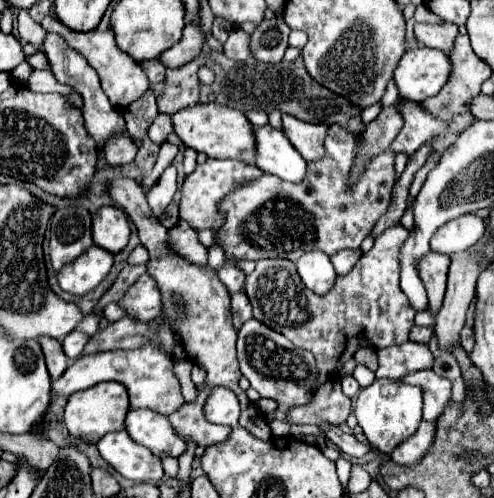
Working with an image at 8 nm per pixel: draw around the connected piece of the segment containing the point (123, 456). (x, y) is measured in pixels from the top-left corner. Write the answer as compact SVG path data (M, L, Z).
M125 430L109 432L97 442L101 458L133 482L157 482L163 476L161 460L145 446L133 442Z

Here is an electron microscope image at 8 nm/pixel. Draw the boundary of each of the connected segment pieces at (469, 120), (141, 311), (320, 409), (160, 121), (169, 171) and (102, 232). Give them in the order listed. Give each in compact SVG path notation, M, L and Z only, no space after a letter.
M411 100L399 102L397 108L399 108L399 114L403 116L403 128L393 140L391 150L395 154L405 154L407 158L415 156L415 152L421 146L451 134L461 134L463 130L467 130L471 124L477 122L477 118L471 116L471 112L455 114L449 122L443 122L435 118L431 112L427 112L423 104L415 104Z
M143 274L125 294L119 304L127 310L127 314L135 314L137 320L153 320L163 318L171 324L171 320L161 310L161 294L155 280L149 274Z
M339 380L325 382L313 396L307 406L299 406L291 410L287 420L273 420L269 423L272 437L290 436L292 424L321 426L321 424L345 424L347 416L351 414L351 400L341 392Z
M159 112L157 118L149 124L147 128L147 136L151 142L155 144L163 144L169 136L169 132L173 132L173 124L171 124L171 116L165 112Z
M169 166L165 168L165 172L159 176L155 188L149 188L147 190L147 200L149 200L149 206L153 210L153 214L159 218L165 208L171 204L173 200L173 194L177 190L177 170L175 166Z
M103 206L91 218L91 232L97 246L117 254L129 242L129 218L117 206Z

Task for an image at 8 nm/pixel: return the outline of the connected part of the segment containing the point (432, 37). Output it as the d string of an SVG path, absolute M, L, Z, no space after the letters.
M441 22L441 24L415 24L415 38L427 48L443 50L445 56L451 56L455 36L457 36L457 26L455 24L447 24L447 22Z

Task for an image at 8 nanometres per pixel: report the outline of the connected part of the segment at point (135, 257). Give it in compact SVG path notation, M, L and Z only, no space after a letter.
M139 244L131 254L129 254L129 258L127 258L127 262L129 264L146 264L149 259L149 254L147 249Z

